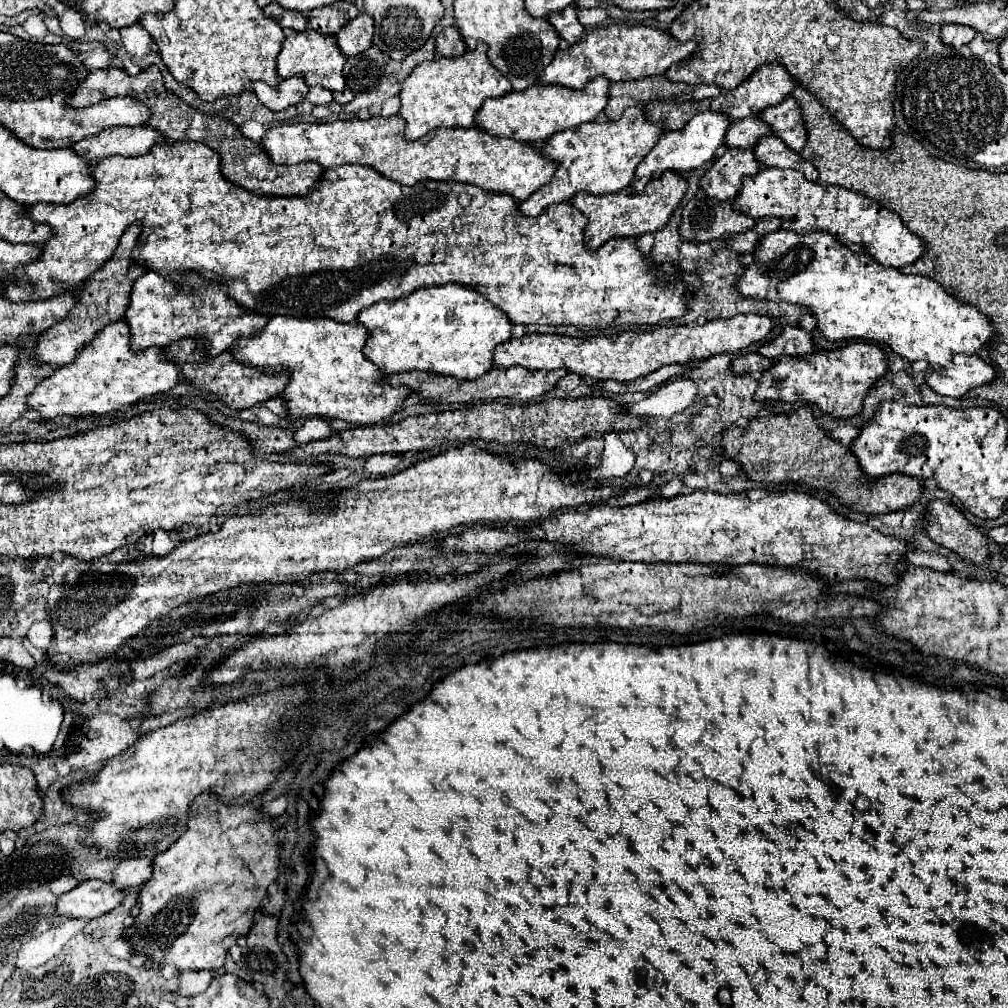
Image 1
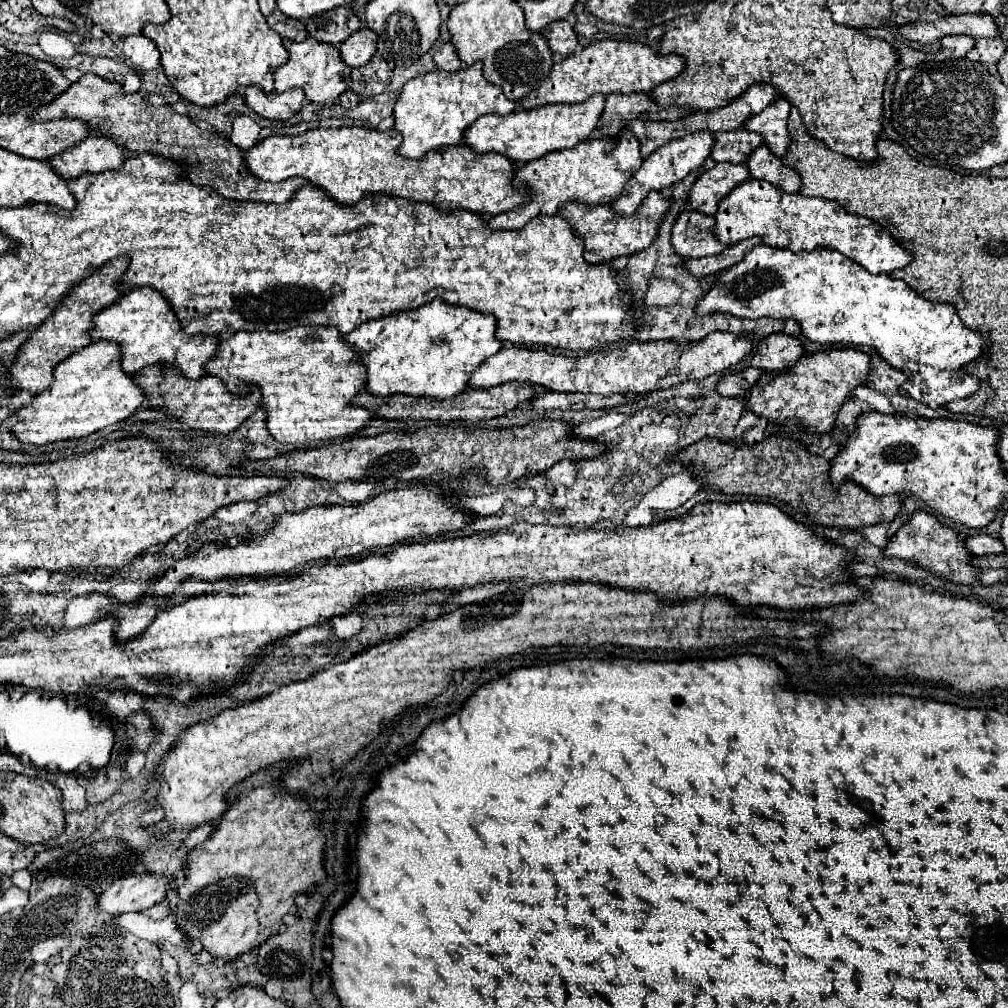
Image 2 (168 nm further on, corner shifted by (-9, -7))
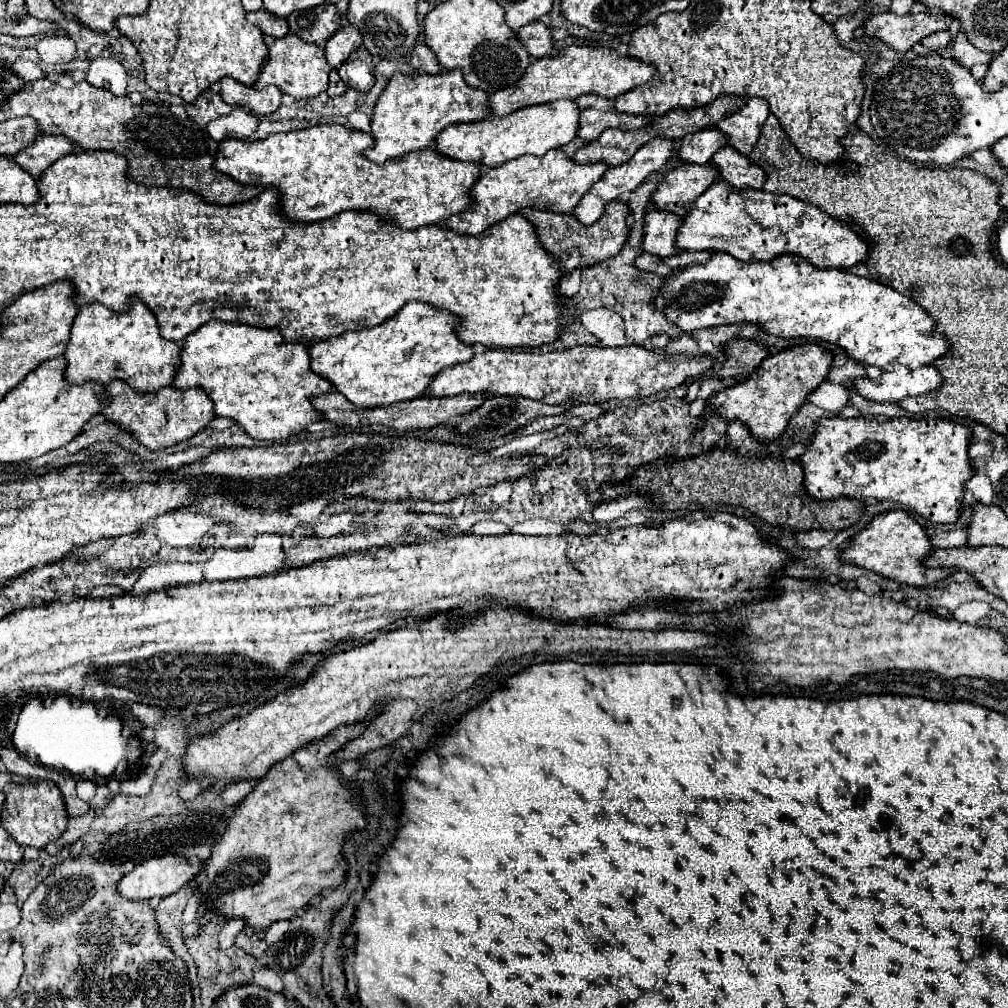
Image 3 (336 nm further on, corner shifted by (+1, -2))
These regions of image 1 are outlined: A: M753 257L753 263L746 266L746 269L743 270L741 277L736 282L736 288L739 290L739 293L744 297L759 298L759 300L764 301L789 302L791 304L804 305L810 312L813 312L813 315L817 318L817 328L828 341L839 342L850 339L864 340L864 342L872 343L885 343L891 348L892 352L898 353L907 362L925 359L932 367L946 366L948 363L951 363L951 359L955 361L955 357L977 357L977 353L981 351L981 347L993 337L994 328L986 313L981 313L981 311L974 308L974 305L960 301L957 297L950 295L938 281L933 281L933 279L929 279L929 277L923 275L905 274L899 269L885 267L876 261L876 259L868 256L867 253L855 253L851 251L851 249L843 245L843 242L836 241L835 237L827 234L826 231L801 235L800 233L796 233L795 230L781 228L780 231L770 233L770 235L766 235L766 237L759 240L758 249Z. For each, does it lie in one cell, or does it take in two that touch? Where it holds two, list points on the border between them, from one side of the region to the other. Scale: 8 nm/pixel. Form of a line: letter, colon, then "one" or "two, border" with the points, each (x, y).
A: one

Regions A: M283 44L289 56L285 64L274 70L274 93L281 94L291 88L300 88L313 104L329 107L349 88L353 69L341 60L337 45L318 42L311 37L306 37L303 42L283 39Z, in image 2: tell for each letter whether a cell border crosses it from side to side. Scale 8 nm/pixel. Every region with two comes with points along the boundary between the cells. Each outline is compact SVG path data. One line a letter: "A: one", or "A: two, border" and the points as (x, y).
A: one

